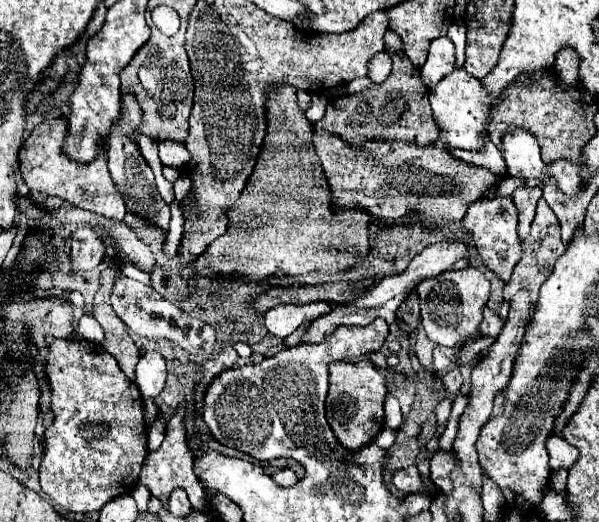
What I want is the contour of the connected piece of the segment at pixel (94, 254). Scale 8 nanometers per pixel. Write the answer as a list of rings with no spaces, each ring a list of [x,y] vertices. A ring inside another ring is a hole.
[[[88,226],[78,228],[70,236],[70,242],[72,242],[70,260],[72,260],[74,270],[92,270],[104,262],[104,258],[106,258],[104,244],[92,228],[88,228]]]

